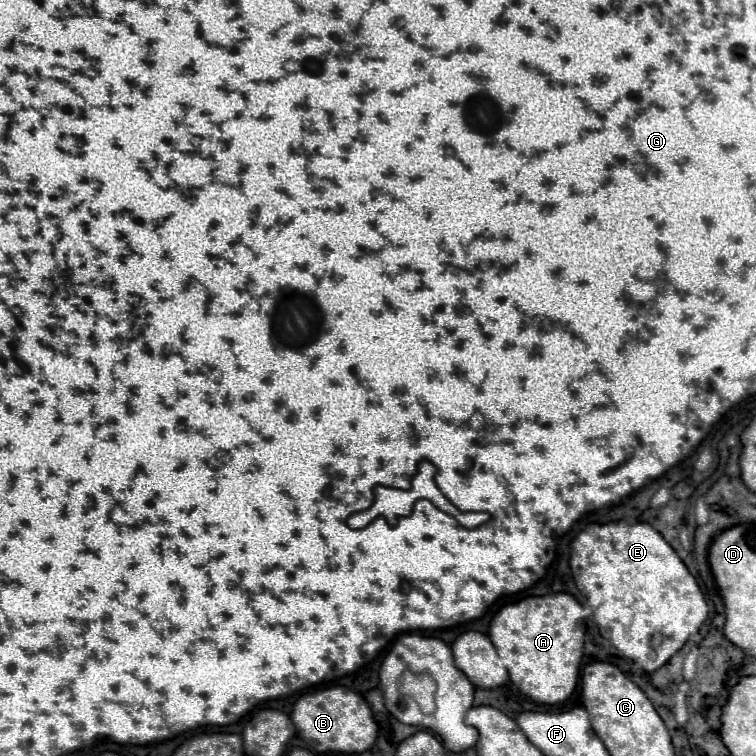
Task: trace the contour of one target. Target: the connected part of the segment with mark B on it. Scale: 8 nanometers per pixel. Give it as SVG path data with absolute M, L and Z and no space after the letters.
M342 686L320 688L300 696L292 710L292 722L300 738L318 754L360 754L370 750L378 736L378 726L372 718L372 710L366 700L360 694Z

